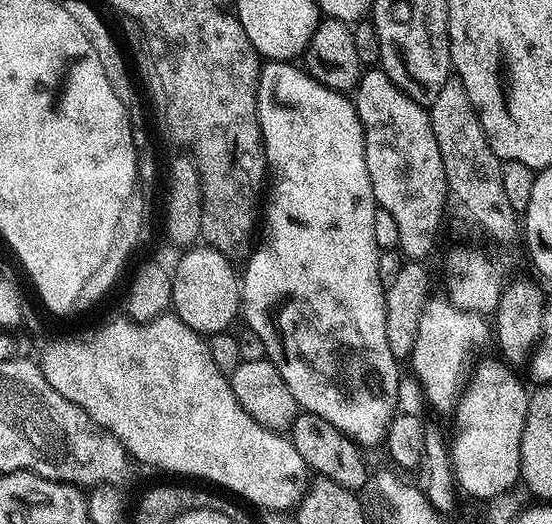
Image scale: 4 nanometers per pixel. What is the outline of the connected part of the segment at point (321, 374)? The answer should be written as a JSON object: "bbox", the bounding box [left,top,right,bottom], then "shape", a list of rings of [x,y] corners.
{"bbox":[240,61,400,449],"shape":[[[266,61],[262,64],[262,72],[258,78],[258,120],[262,130],[262,144],[266,150],[268,168],[268,194],[264,199],[266,240],[259,247],[257,244],[252,254],[245,260],[246,272],[243,270],[240,275],[242,289],[240,315],[243,320],[246,318],[245,326],[252,328],[260,336],[260,341],[264,341],[266,358],[276,365],[276,369],[280,369],[280,377],[284,377],[284,385],[292,389],[292,397],[296,397],[299,408],[302,411],[316,413],[316,417],[324,417],[324,421],[332,421],[336,429],[340,429],[348,438],[353,439],[359,447],[369,449],[377,443],[379,446],[385,440],[390,422],[399,410],[398,367],[400,367],[400,360],[392,357],[392,349],[388,349],[388,333],[384,330],[386,288],[380,281],[378,268],[380,249],[376,245],[376,225],[374,224],[376,204],[372,193],[372,181],[368,177],[368,165],[364,157],[364,133],[358,111],[343,92],[333,91],[320,85],[320,81],[316,81],[301,66],[294,66],[298,65],[290,61]]]}

